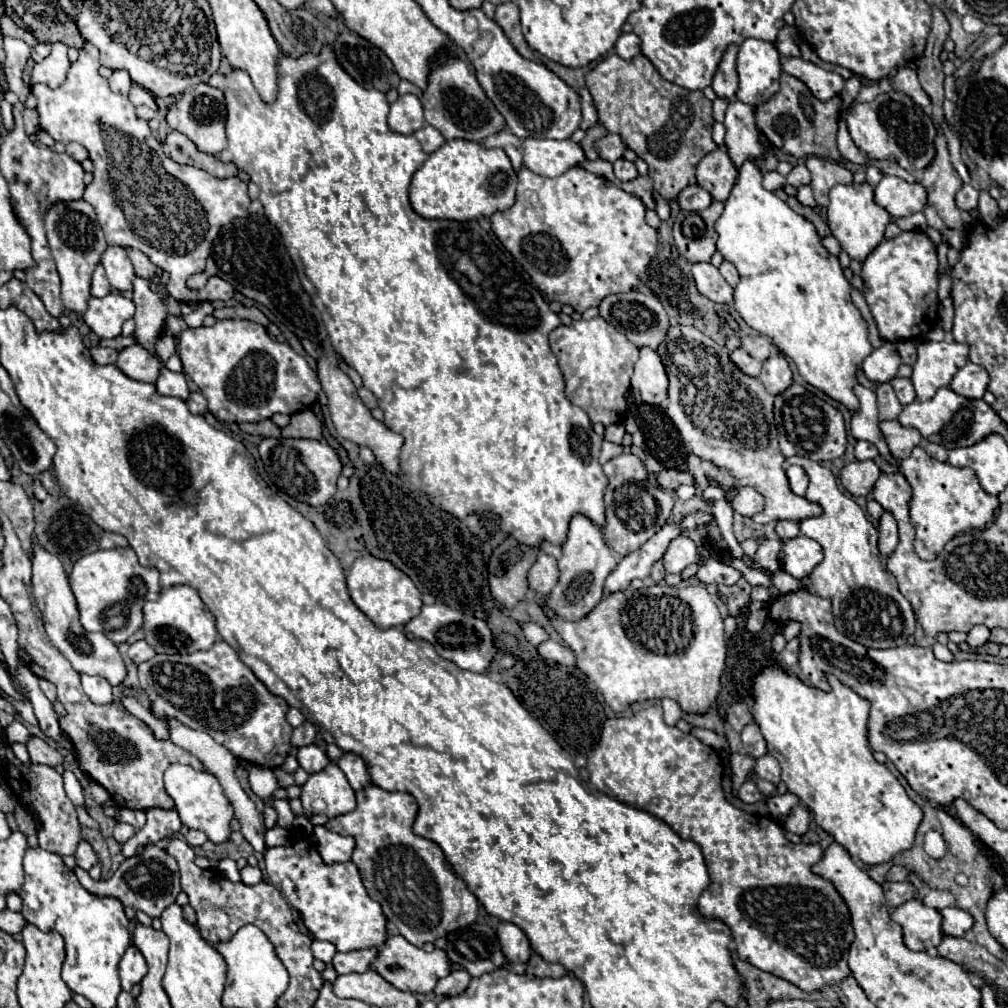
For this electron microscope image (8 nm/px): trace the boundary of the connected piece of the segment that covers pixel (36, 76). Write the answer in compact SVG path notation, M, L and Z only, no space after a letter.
M61 42L52 43L52 53L42 62L36 62L32 68L32 80L30 84L46 84L50 88L58 88L70 67L68 58L68 46Z

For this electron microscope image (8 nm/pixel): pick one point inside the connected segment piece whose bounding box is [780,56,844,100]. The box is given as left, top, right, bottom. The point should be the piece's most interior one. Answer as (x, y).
(824, 84)

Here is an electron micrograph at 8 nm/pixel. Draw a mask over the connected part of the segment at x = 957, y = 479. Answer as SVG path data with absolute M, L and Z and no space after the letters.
M920 446L900 462L898 472L912 486L910 520L916 530L914 550L922 560L934 560L956 534L972 528L986 528L994 518L994 510L1000 506L996 496L988 496L980 488L972 468L954 468L948 462L928 456Z

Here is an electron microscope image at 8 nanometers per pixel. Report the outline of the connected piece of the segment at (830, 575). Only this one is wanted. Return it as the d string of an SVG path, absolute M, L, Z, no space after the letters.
M800 456L786 458L782 467L798 464L806 470L810 478L806 500L822 508L820 516L810 516L798 522L800 534L816 540L824 550L824 560L804 578L792 578L784 570L778 570L772 576L772 582L780 588L782 594L808 590L812 594L832 600L832 616L838 632L856 640L868 648L896 648L904 646L906 638L914 634L916 616L908 600L900 594L896 578L886 568L886 560L878 552L878 530L866 518L864 510L846 496L840 488L834 474L814 460L804 460Z

